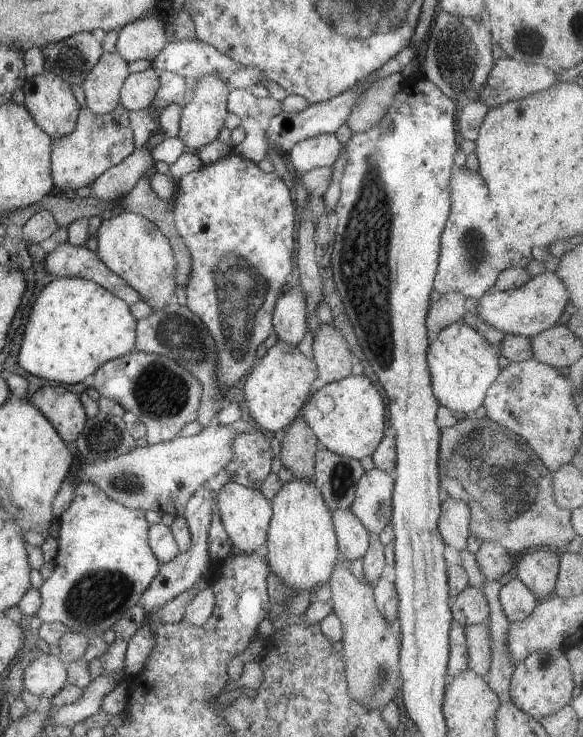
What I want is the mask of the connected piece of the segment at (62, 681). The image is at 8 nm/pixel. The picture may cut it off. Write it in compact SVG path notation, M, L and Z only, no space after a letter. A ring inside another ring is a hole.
M39 653L24 670L25 690L47 703L67 686L68 676L65 666L66 663L60 657Z

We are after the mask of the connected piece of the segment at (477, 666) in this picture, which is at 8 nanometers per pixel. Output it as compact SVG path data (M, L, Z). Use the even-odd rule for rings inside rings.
M487 624L468 625L465 627L467 640L468 666L483 677L491 669L492 647Z

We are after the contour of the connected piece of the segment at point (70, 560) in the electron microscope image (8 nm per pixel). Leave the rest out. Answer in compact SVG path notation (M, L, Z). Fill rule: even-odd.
M78 482L70 507L56 518L58 555L52 561L52 576L40 586L42 605L36 615L44 623L64 624L76 634L88 636L113 629L129 609L139 604L142 594L156 579L162 566L150 547L150 524L145 516L146 511L130 509L111 500L92 482Z

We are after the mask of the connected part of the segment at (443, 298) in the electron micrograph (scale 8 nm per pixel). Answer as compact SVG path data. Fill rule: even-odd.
M451 292L441 294L437 302L431 303L425 320L427 339L430 342L435 340L443 328L452 323L462 322L463 316L467 313L465 300L463 294Z

